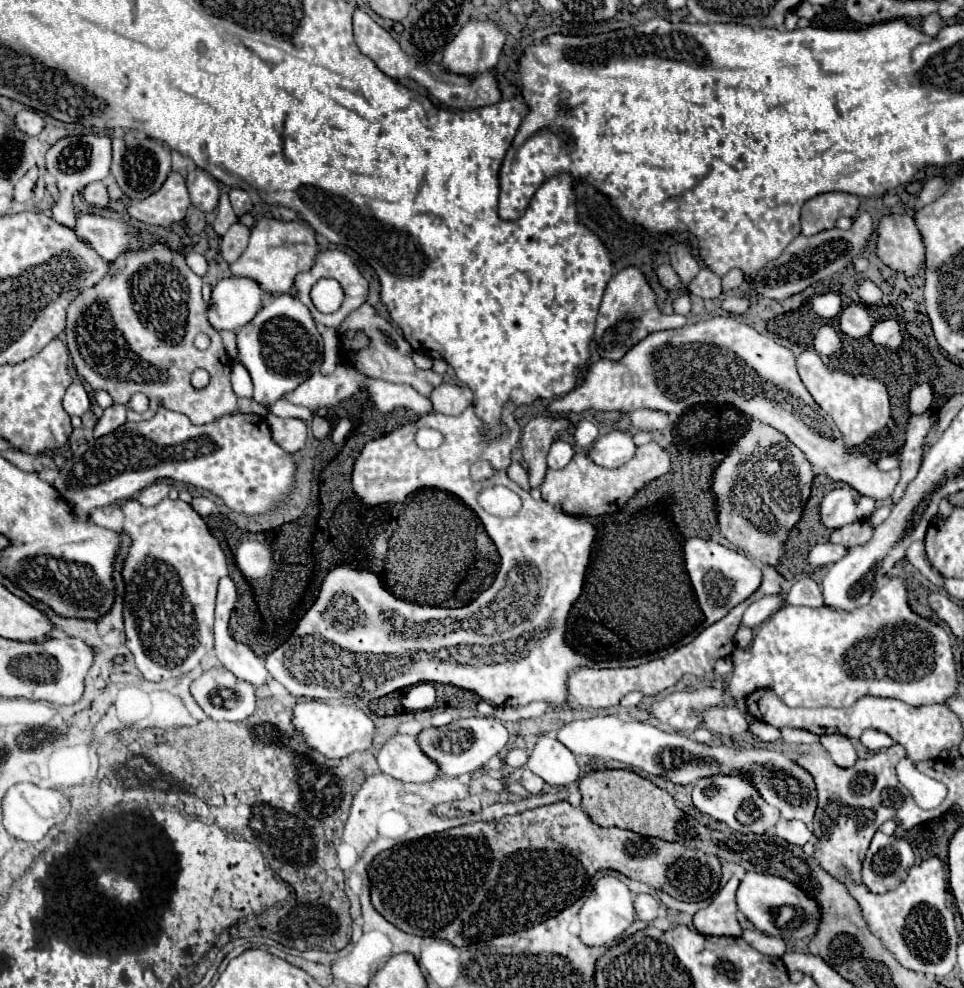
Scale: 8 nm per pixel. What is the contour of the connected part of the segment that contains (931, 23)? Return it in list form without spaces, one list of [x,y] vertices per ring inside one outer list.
[[[930,13],[928,17],[922,19],[922,31],[924,31],[926,35],[934,37],[934,35],[940,31],[942,23],[944,23],[944,19],[942,19],[938,13]]]

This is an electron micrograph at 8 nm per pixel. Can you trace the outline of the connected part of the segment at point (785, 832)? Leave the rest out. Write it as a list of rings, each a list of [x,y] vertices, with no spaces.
[[[780,819],[776,823],[776,835],[792,845],[802,847],[810,837],[812,831],[802,823],[802,821],[788,821],[788,819]]]

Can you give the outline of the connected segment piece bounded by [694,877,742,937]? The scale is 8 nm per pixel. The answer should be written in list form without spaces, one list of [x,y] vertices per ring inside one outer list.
[[[732,877],[714,897],[714,901],[694,913],[694,927],[702,935],[730,935],[730,937],[740,937],[742,929],[736,919],[736,889],[738,889],[738,879]]]

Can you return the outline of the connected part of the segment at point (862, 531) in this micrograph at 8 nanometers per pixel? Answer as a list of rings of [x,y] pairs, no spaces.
[[[856,521],[850,525],[844,525],[840,529],[836,529],[830,537],[832,543],[840,543],[844,547],[852,547],[852,545],[864,545],[870,541],[872,537],[872,527],[868,521]]]

